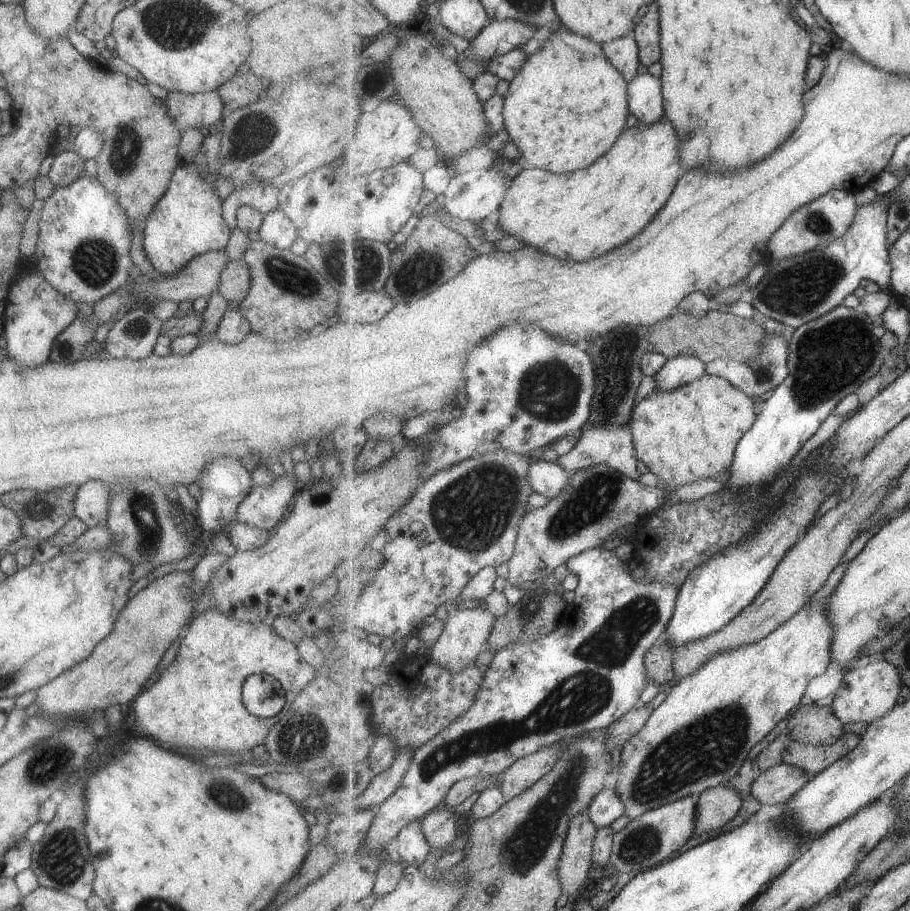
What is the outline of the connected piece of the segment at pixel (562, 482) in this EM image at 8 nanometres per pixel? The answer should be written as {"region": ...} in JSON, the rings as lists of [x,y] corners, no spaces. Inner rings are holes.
{"region":[[[537,458],[535,464],[529,468],[529,480],[537,493],[545,494],[552,499],[557,498],[565,488],[569,488],[569,478],[575,473],[561,468],[555,462]]]}

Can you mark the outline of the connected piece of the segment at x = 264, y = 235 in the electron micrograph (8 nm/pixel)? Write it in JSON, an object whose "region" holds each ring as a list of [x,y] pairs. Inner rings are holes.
{"region":[[[279,208],[262,215],[258,233],[261,241],[278,249],[289,249],[298,238],[295,226]]]}

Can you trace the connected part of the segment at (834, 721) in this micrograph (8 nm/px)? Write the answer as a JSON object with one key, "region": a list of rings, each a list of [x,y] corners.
{"region":[[[801,704],[788,718],[790,739],[805,745],[824,747],[835,744],[845,732],[832,705]]]}

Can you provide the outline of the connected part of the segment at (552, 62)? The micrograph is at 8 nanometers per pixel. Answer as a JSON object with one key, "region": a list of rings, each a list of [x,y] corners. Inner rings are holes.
{"region":[[[567,29],[557,30],[557,32],[550,33],[550,37],[546,40],[543,47],[532,55],[529,55],[529,60],[525,62],[523,70],[513,78],[506,92],[505,98],[505,108],[503,108],[503,116],[505,116],[505,126],[508,131],[509,138],[518,147],[523,158],[529,160],[531,167],[542,168],[543,170],[548,170],[554,173],[562,172],[575,172],[579,168],[587,168],[589,164],[597,162],[599,156],[603,156],[619,136],[623,136],[625,130],[627,130],[627,118],[631,115],[631,110],[629,108],[629,79],[620,71],[620,69],[613,66],[612,61],[605,54],[604,45],[598,43],[596,40],[591,40],[591,38],[585,38],[584,36],[579,36],[575,32]]]}

